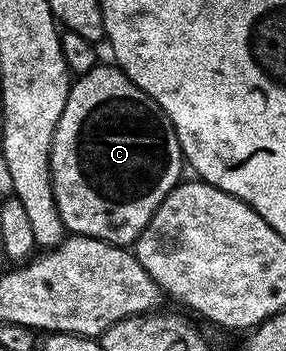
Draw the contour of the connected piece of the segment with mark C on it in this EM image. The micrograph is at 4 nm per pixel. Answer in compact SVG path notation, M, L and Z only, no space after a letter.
M99 64L95 68L91 68L91 72L80 75L72 83L69 95L67 96L67 102L63 107L63 114L59 117L58 126L54 132L54 140L51 144L50 180L54 188L55 204L58 205L59 216L62 217L66 231L70 235L78 234L79 236L94 238L95 240L103 240L112 246L129 248L136 243L137 237L143 232L143 228L147 228L147 224L151 220L151 216L155 216L159 204L163 204L165 197L176 188L178 182L182 181L183 174L181 174L181 166L183 170L183 155L175 128L169 123L168 116L162 112L154 98L147 96L147 92L143 92L138 88L121 71L120 66L116 64L108 65Z

